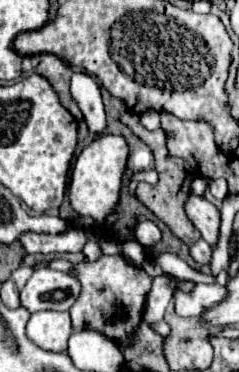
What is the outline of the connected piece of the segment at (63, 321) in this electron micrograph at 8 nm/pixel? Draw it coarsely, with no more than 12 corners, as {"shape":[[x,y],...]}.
{"shape":[[34,312],[28,338],[44,350],[66,352],[68,312]]}

